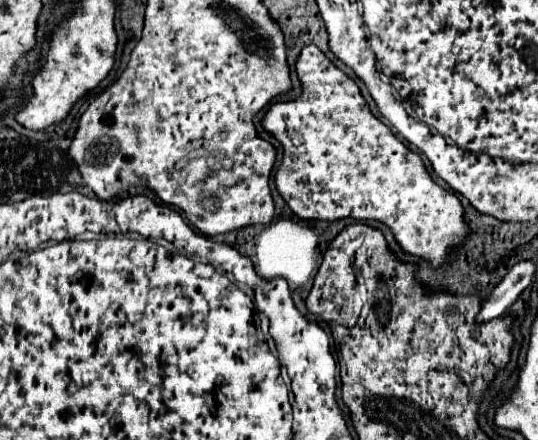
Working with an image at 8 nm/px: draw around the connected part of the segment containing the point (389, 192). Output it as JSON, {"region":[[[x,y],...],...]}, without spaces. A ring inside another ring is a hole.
{"region":[[[311,44],[311,46],[305,46],[305,48],[301,50],[299,60],[297,60],[297,76],[299,76],[299,80],[301,80],[301,84],[303,84],[303,94],[301,94],[297,100],[293,100],[293,102],[277,102],[277,104],[273,104],[273,106],[267,110],[267,114],[263,116],[263,128],[265,128],[267,132],[271,132],[271,134],[283,144],[283,162],[281,162],[279,170],[277,170],[275,186],[277,186],[279,194],[283,196],[283,200],[289,204],[289,208],[291,208],[299,218],[303,218],[303,220],[315,218],[315,220],[329,220],[329,222],[331,222],[331,220],[347,218],[347,216],[351,216],[351,218],[355,218],[355,220],[381,220],[381,222],[385,222],[385,224],[393,230],[397,242],[401,244],[401,248],[403,248],[405,252],[423,256],[423,258],[431,260],[433,266],[439,266],[441,262],[445,262],[449,248],[455,246],[455,244],[459,244],[459,242],[467,236],[467,232],[469,232],[467,226],[463,224],[463,206],[461,206],[459,198],[457,198],[455,194],[447,192],[445,188],[441,188],[441,186],[431,178],[431,174],[427,172],[427,168],[425,168],[425,164],[423,164],[423,160],[421,160],[421,156],[419,156],[417,152],[409,150],[409,148],[389,130],[389,126],[385,126],[381,120],[377,120],[377,118],[373,116],[373,112],[369,110],[369,104],[365,102],[365,98],[363,98],[359,86],[355,84],[355,80],[349,78],[343,70],[339,70],[317,46]]]}

